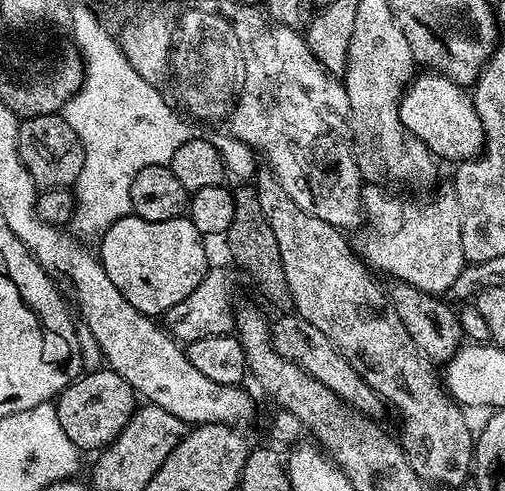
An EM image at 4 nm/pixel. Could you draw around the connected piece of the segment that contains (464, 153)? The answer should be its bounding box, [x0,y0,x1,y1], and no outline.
[399,72,483,164]

